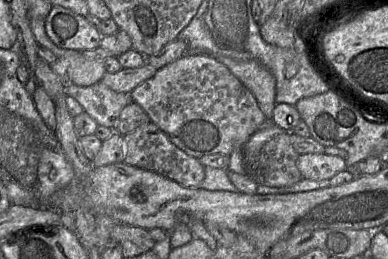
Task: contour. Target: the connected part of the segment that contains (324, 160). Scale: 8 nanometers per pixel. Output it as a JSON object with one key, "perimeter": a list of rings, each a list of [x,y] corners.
{"perimeter":[[[327,154],[299,155],[297,166],[303,179],[308,180],[330,180],[347,168],[344,159]]]}

